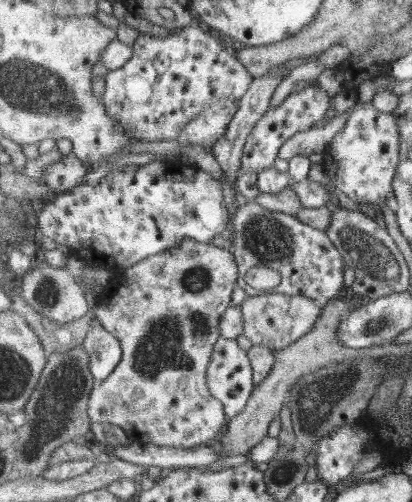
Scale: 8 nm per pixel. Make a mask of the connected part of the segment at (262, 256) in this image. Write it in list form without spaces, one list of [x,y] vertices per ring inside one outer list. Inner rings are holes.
[[[255,200],[246,202],[239,206],[238,210],[232,214],[232,222],[235,225],[234,234],[231,234],[233,240],[233,253],[240,265],[241,272],[238,277],[238,285],[252,298],[260,298],[264,292],[252,288],[246,282],[246,274],[250,268],[258,265],[266,265],[280,271],[282,282],[274,290],[278,290],[285,295],[304,295],[317,301],[326,302],[334,299],[341,294],[344,288],[344,274],[346,274],[345,256],[341,249],[337,248],[327,231],[310,227],[308,224],[300,221],[296,216],[283,214],[282,212],[271,212],[263,208]]]

